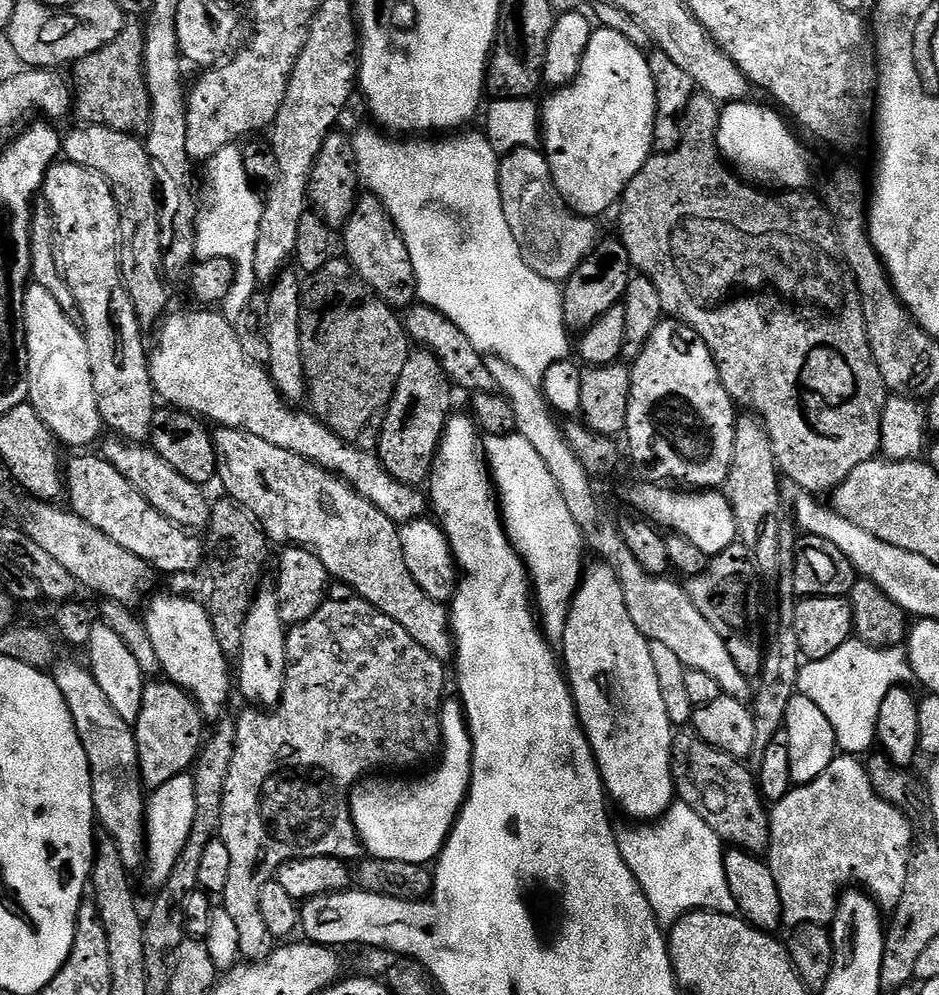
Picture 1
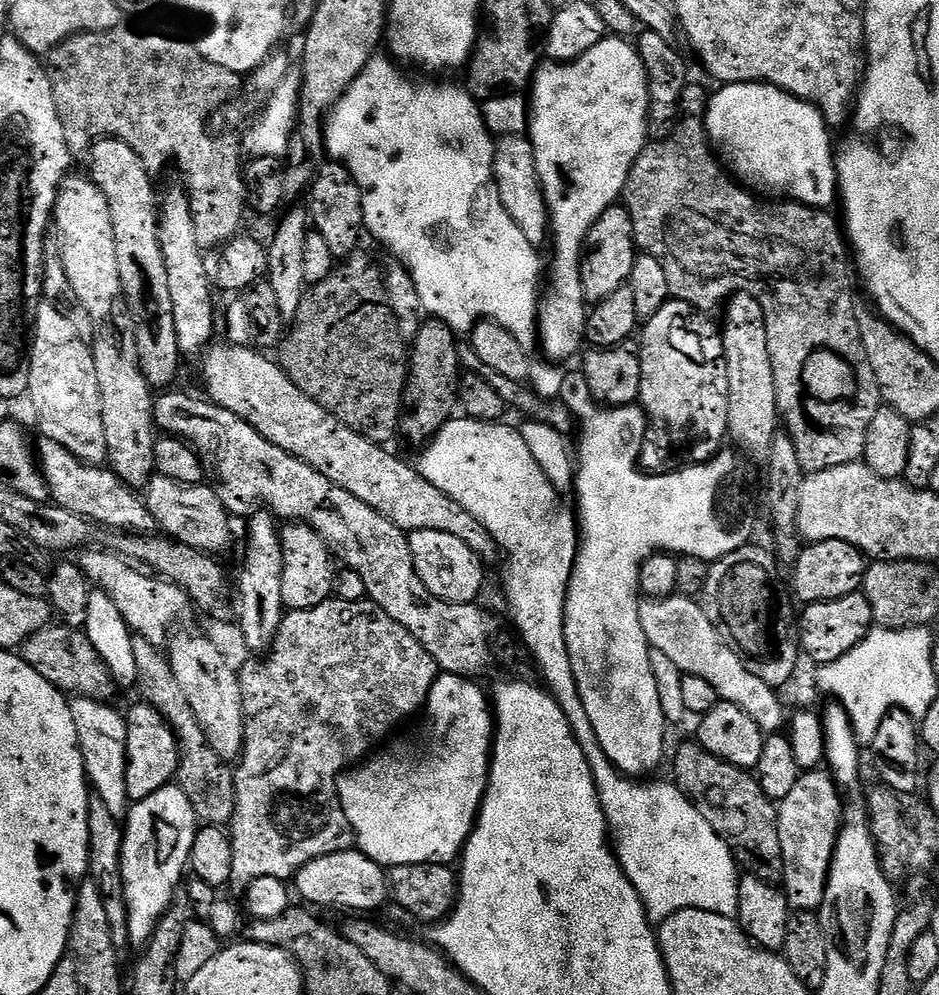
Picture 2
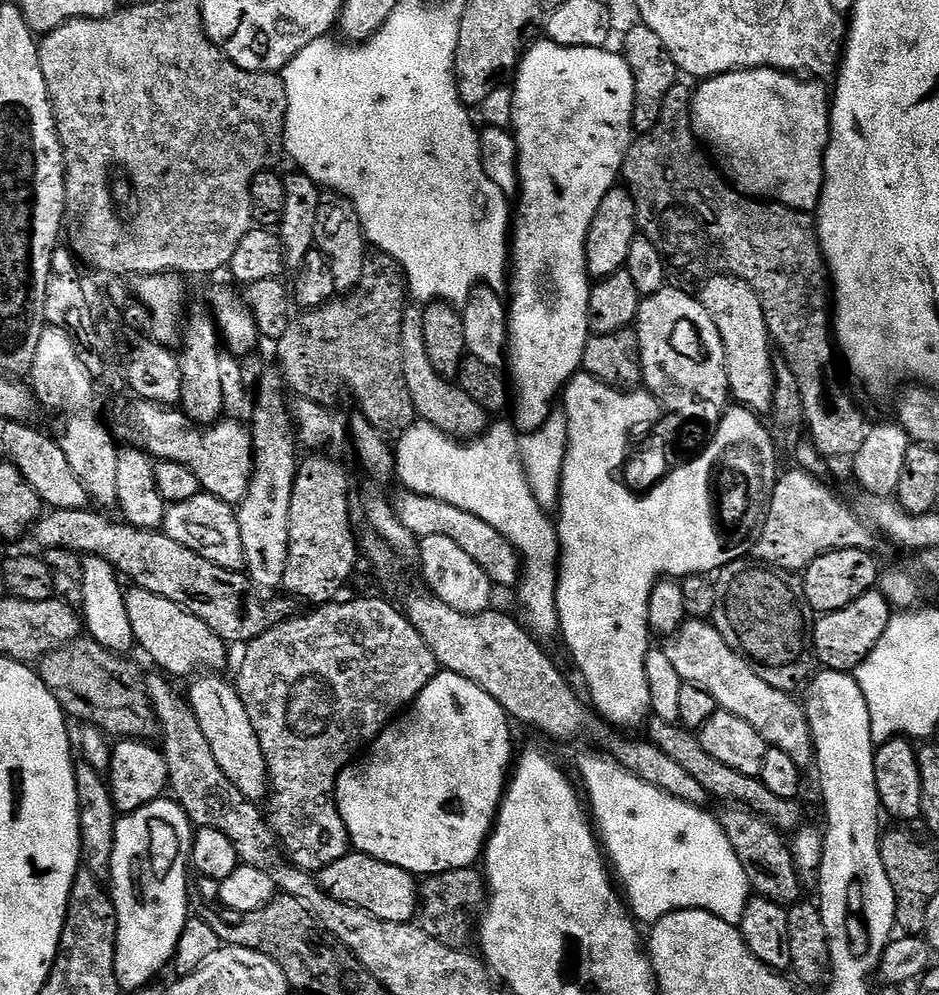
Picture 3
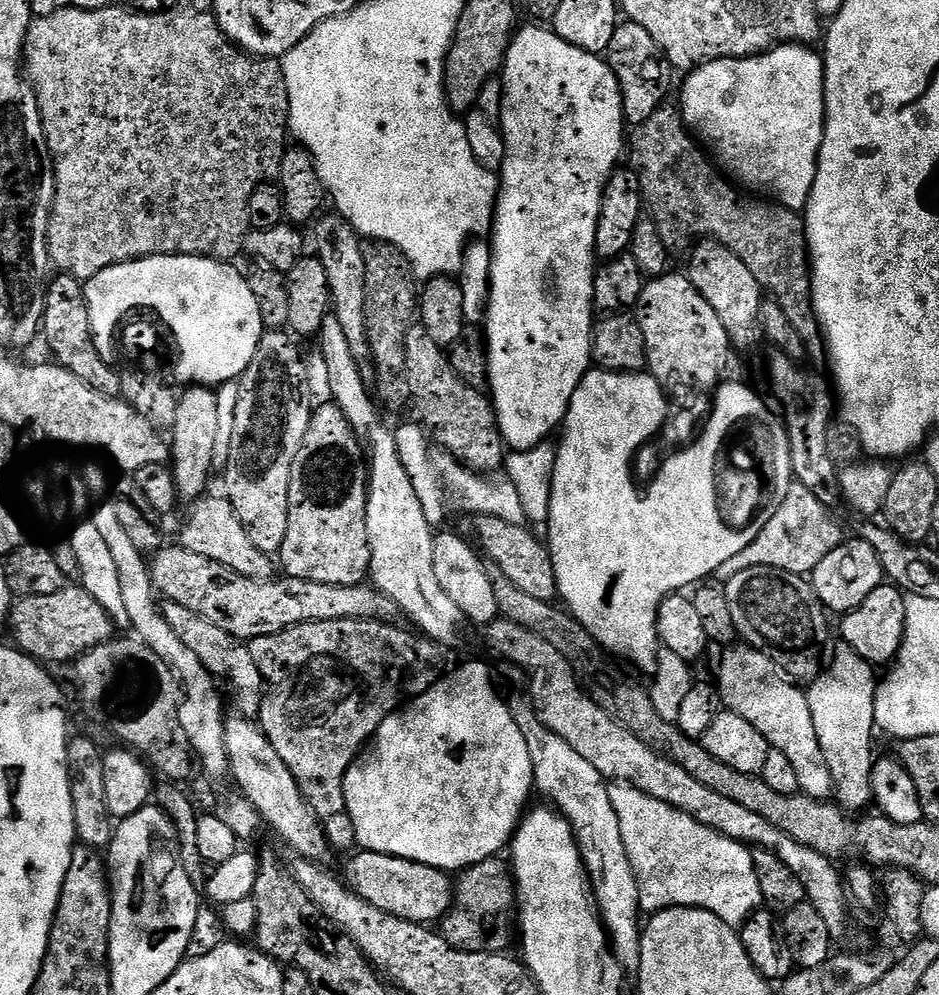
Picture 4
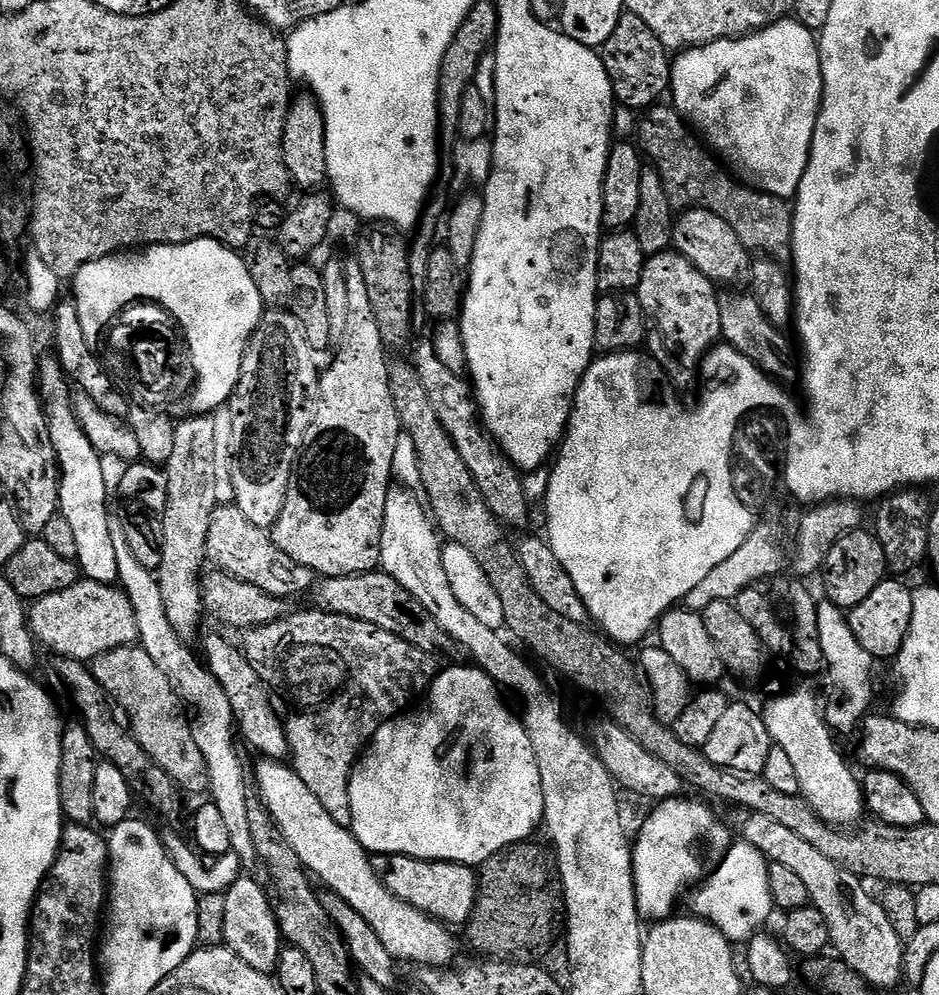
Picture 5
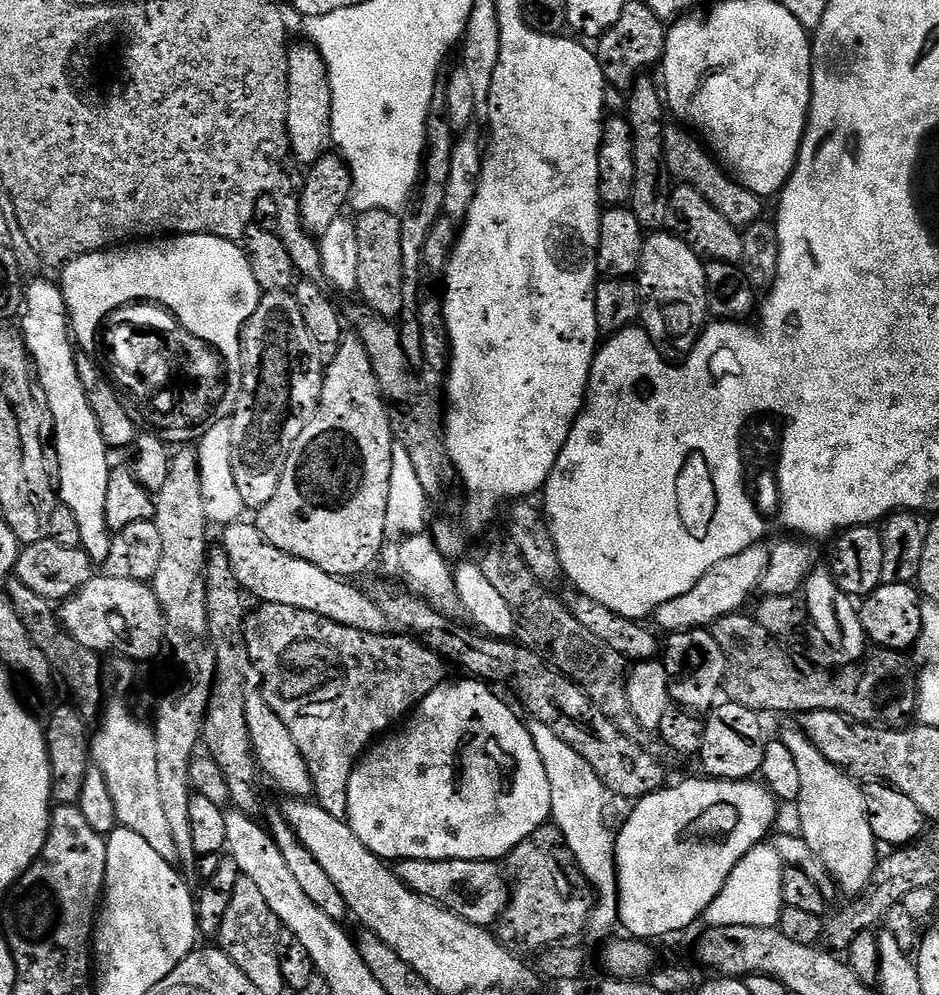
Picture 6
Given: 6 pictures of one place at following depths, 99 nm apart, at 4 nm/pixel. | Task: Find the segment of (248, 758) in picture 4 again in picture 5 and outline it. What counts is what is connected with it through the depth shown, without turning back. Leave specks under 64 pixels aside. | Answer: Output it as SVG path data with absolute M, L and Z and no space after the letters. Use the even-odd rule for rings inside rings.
M267 758L259 762L261 764L256 768L256 780L260 783L258 795L270 810L274 822L278 822L278 830L282 830L286 842L290 842L294 854L298 854L309 873L315 879L317 876L327 891L345 900L354 910L358 910L358 914L362 914L362 918L366 918L366 922L370 922L370 930L378 934L382 946L390 950L397 962L409 960L412 964L429 968L451 965L457 959L453 929L402 902L402 898L394 898L394 894L382 886L378 874L372 868L369 853L349 829L338 826L338 822L326 814L326 806L314 798L310 786L298 778L295 768Z

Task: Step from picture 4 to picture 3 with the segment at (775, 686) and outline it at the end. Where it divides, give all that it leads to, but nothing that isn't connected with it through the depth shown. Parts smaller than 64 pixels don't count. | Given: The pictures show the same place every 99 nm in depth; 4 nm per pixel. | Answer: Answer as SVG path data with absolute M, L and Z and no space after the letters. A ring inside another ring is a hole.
M700 618L685 619L683 626L667 637L663 650L666 658L670 658L670 663L674 665L674 670L678 670L683 683L697 684L702 686L702 690L714 694L717 705L723 711L750 722L750 726L762 734L769 746L790 754L790 758L794 758L802 770L813 767L812 731L801 701L795 695L774 690L770 682L762 682L752 665L737 649L724 641L722 634L718 634L711 623Z

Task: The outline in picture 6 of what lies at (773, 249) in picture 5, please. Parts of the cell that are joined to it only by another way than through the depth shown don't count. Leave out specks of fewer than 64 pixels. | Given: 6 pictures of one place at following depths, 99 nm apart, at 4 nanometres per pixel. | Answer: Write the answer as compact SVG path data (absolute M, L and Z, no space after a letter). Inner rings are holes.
M665 127L664 160L668 170L680 184L688 184L700 194L732 225L741 230L765 215L765 201L742 186L718 163L715 155L687 127Z

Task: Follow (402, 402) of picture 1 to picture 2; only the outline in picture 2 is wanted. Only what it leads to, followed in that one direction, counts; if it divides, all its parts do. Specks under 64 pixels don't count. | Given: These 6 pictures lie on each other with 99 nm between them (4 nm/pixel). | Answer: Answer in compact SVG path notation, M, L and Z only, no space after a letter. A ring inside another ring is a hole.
M425 319L411 341L407 357L408 385L404 387L404 406L398 432L410 443L423 446L438 434L438 430L442 430L447 420L453 419L458 408L458 386L462 369L457 333L441 320Z

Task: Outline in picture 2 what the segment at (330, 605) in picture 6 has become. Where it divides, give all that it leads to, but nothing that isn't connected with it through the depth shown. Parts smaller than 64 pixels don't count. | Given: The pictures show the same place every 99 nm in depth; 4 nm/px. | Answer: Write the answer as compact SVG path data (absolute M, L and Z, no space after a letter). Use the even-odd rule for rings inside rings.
M156 474L143 489L142 499L154 518L156 528L165 537L178 544L185 544L205 554L220 554L232 540L232 528L228 525L230 513L220 500L219 491L215 487L204 488L203 483L179 484L170 478Z

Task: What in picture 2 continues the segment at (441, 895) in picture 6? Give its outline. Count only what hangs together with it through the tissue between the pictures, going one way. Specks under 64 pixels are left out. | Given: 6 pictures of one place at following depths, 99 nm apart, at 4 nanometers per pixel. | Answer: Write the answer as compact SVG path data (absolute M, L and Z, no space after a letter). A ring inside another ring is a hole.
M349 850L314 858L294 877L294 892L320 908L349 908L352 914L368 914L389 903L390 889L385 865L374 862L366 853Z

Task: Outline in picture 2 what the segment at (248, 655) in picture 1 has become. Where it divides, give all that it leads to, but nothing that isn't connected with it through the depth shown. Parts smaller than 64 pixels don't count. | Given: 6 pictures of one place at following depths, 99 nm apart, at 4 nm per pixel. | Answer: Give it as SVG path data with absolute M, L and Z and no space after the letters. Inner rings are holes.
M267 510L257 511L247 524L248 545L244 548L244 565L240 568L240 636L252 651L249 653L266 654L286 615L282 602L281 529L277 517Z

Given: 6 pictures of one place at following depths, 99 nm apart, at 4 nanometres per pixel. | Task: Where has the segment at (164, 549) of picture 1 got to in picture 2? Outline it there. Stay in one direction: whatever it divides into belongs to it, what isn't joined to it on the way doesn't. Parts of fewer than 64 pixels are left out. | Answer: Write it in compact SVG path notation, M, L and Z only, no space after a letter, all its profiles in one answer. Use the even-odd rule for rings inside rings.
M41 439L39 443L38 469L51 503L70 510L70 514L91 520L105 530L115 530L121 534L148 534L151 533L148 531L156 528L154 518L143 499L107 467L83 464L53 440Z

